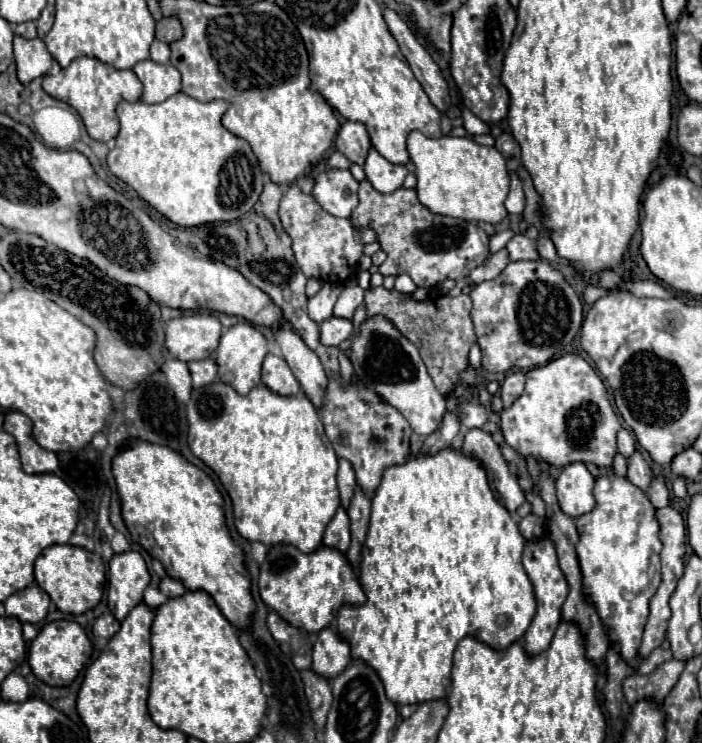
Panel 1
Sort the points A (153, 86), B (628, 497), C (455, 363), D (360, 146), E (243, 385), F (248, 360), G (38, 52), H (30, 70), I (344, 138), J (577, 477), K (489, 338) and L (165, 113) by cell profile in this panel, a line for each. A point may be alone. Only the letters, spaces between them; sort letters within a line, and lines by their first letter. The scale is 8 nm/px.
A
B
C
D I
E F
G H
J
K
L

